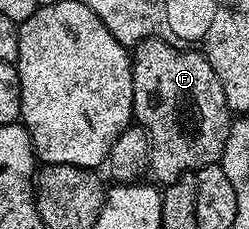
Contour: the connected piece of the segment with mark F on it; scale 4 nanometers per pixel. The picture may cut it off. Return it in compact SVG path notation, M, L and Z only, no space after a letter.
M142 40L132 49L133 61L133 114L136 123L149 135L149 172L158 185L168 186L182 176L196 173L208 164L218 163L227 142L231 113L223 86L200 52L176 48L162 40Z

